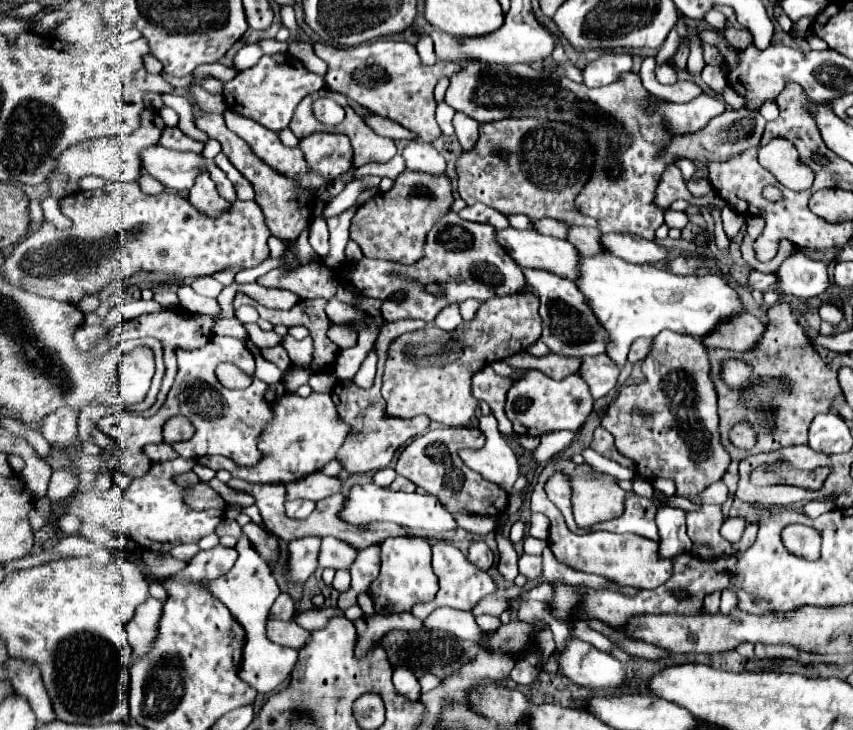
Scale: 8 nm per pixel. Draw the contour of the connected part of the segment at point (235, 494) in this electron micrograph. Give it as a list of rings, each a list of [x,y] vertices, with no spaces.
[[[211,479],[209,481],[209,485],[229,503],[229,505],[253,505],[255,501],[251,499],[251,495],[245,495],[245,493],[241,493],[241,491],[233,491],[233,489],[227,489],[227,485],[225,483],[221,483],[219,479]]]

